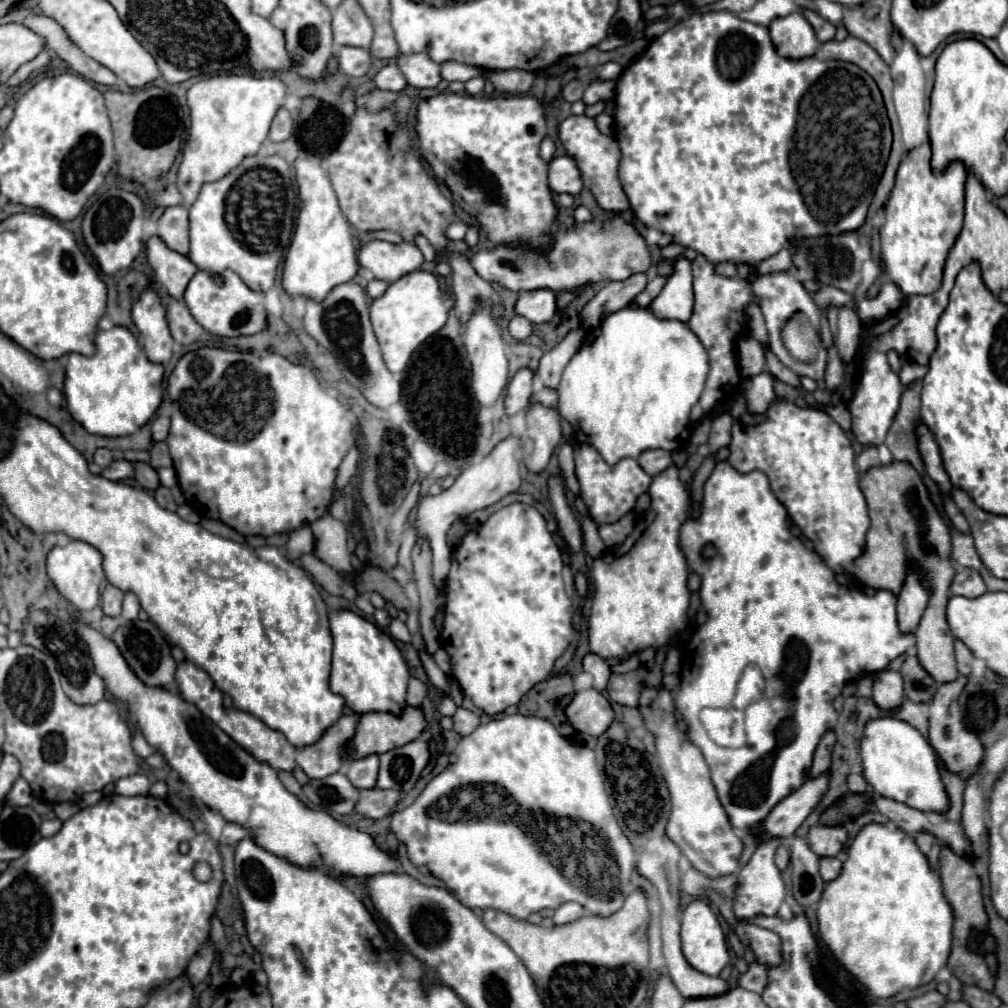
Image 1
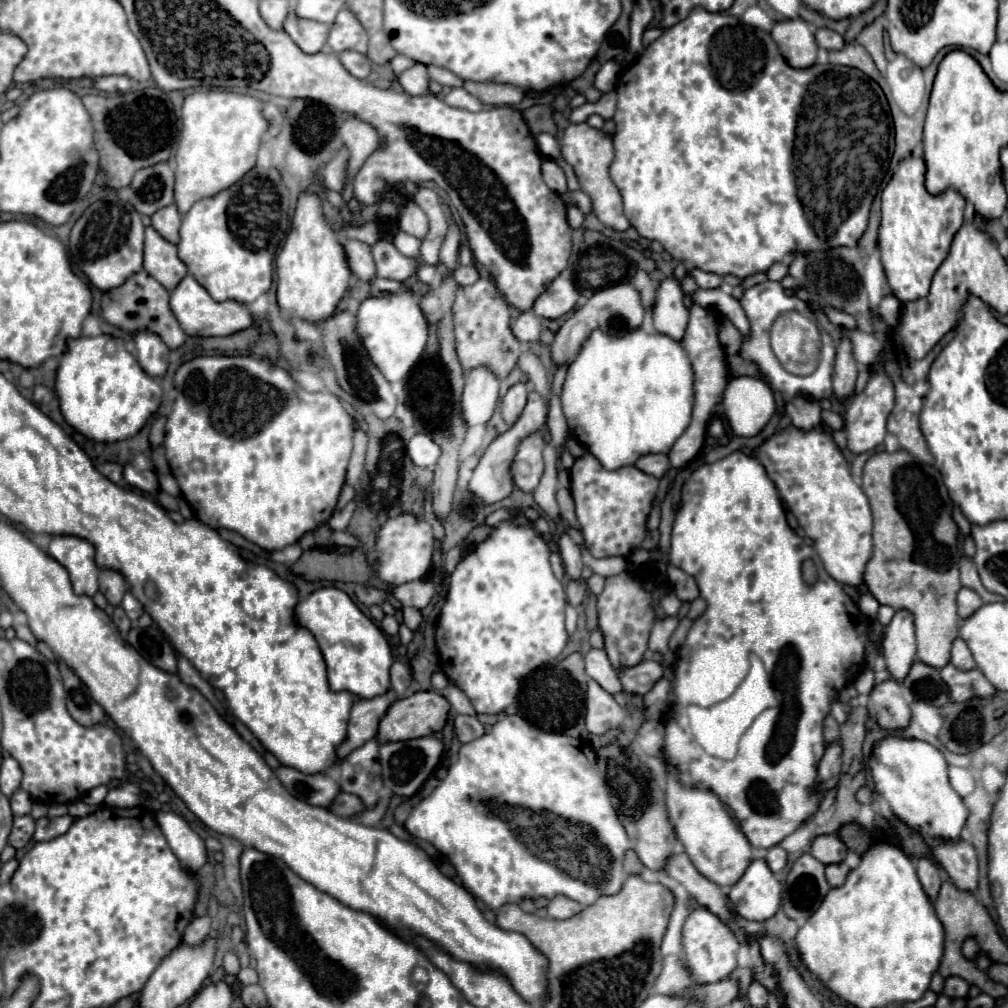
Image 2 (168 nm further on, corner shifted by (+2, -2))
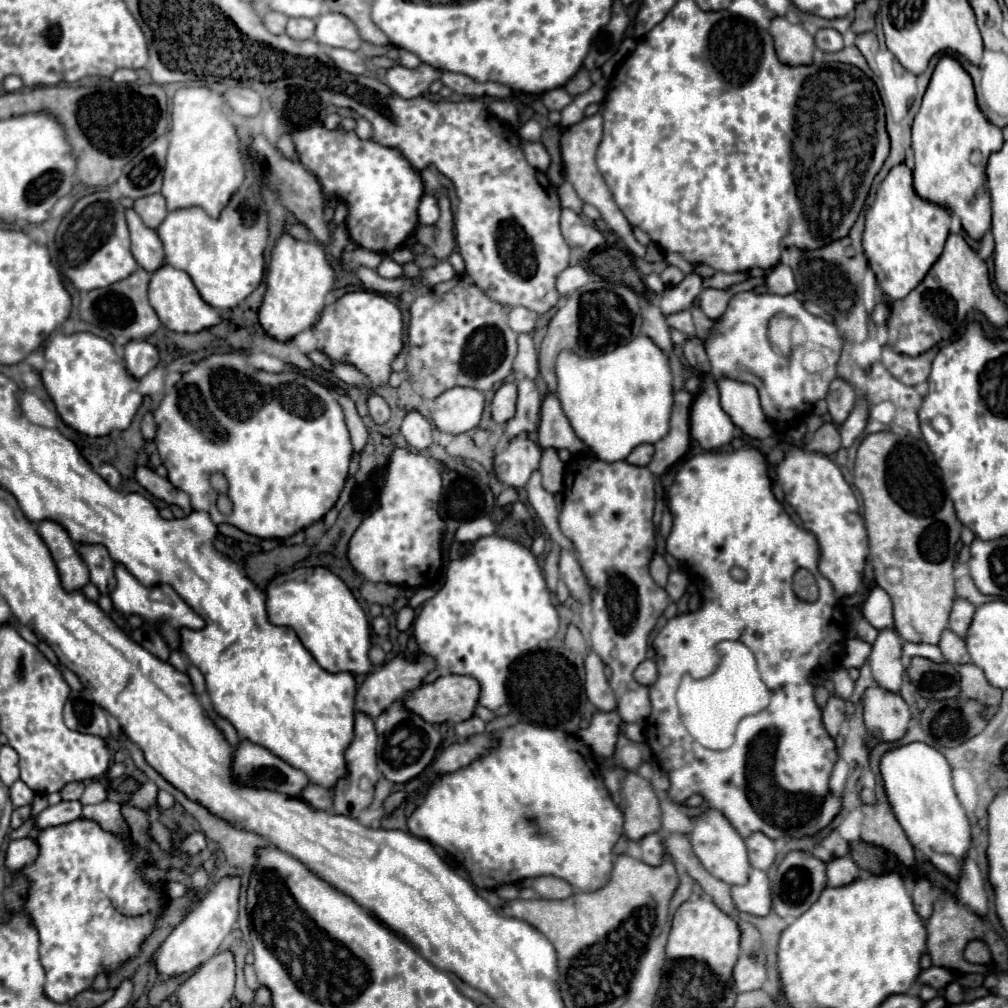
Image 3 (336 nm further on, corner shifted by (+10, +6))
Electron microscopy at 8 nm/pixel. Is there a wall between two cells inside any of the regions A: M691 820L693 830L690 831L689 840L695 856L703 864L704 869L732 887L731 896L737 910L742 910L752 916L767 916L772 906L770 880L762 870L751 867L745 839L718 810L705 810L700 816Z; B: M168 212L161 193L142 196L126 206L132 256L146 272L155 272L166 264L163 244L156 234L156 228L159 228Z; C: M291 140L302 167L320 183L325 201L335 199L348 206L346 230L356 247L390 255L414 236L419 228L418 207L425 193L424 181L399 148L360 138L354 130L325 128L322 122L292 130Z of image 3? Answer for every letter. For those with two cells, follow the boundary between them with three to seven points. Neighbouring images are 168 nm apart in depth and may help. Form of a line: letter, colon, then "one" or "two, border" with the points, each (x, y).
A: two, border (751, 867), (748, 871), (748, 878), (744, 883), (732, 887)
B: two, border (131, 205), (139, 218), (146, 225), (155, 229)
C: one

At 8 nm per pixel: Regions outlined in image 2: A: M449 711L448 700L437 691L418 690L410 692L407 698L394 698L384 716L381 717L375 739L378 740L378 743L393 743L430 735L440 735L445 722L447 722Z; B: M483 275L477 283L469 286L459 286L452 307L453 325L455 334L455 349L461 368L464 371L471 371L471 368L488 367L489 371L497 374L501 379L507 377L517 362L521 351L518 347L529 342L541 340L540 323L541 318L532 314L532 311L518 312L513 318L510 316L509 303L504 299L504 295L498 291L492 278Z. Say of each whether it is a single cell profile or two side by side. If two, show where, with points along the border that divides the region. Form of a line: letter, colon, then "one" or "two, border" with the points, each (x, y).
A: one
B: two, border (512, 317), (510, 329), (521, 344)

